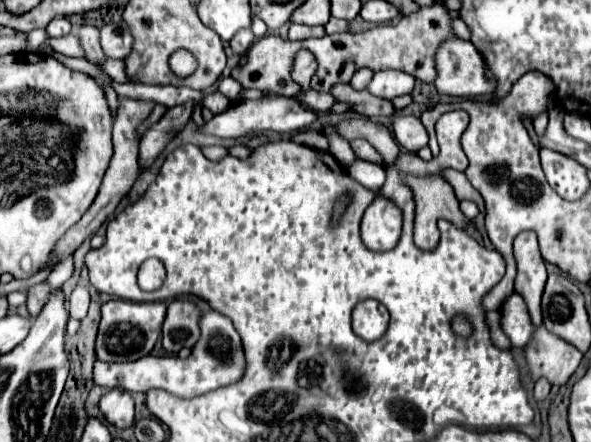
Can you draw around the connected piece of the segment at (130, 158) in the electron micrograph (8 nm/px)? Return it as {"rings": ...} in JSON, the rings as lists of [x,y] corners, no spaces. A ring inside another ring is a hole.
{"rings":[[[126,99],[120,103],[118,107],[118,113],[116,113],[116,119],[114,119],[114,129],[112,129],[112,141],[114,141],[114,155],[112,155],[112,161],[110,161],[110,167],[104,175],[104,181],[100,185],[100,191],[94,199],[94,203],[90,205],[90,209],[82,215],[82,219],[56,243],[54,247],[54,253],[50,257],[50,261],[54,257],[68,257],[72,255],[80,245],[82,241],[86,241],[88,237],[92,237],[92,233],[96,233],[102,223],[108,219],[108,215],[114,213],[114,209],[118,207],[120,199],[130,191],[130,187],[134,185],[136,181],[136,175],[138,175],[138,141],[136,141],[136,127],[140,125],[140,121],[144,121],[150,111],[152,111],[154,103],[152,101],[134,101],[134,99]]]}

